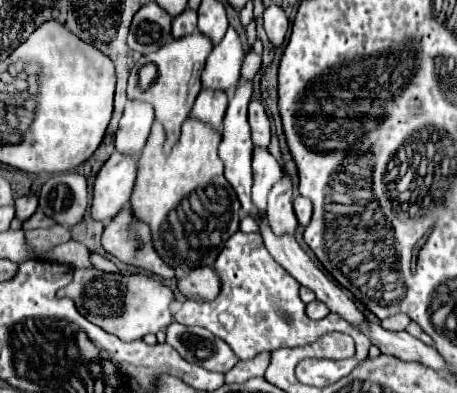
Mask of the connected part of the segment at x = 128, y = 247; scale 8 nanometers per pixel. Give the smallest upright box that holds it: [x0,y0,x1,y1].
[101,209,175,279]

